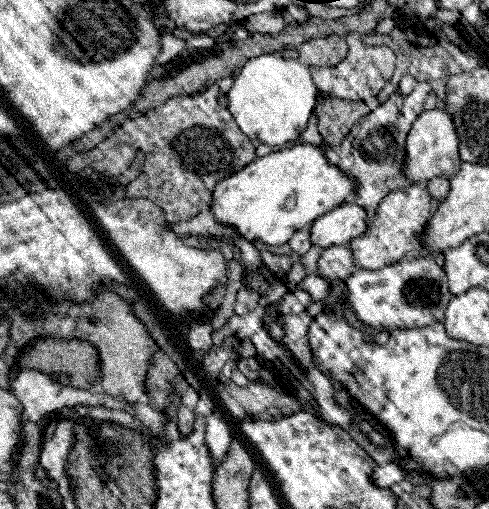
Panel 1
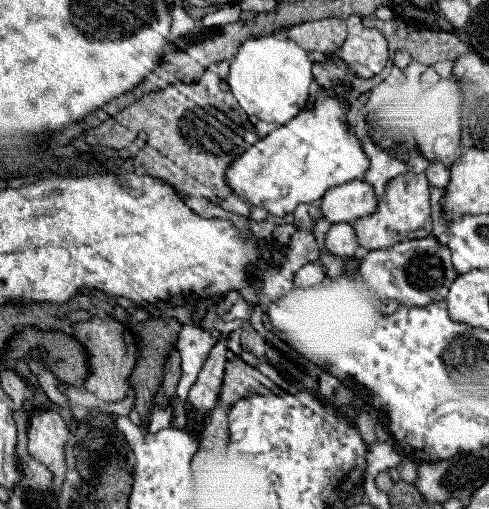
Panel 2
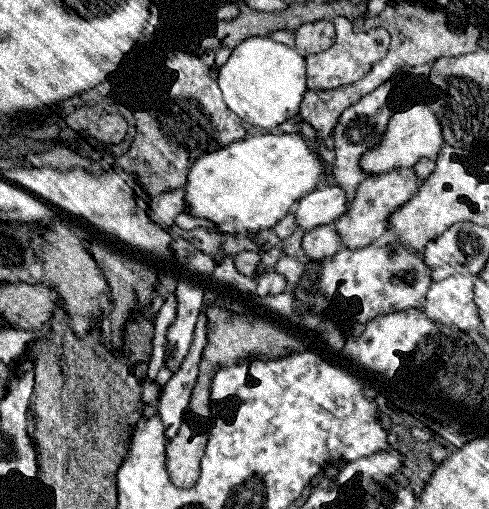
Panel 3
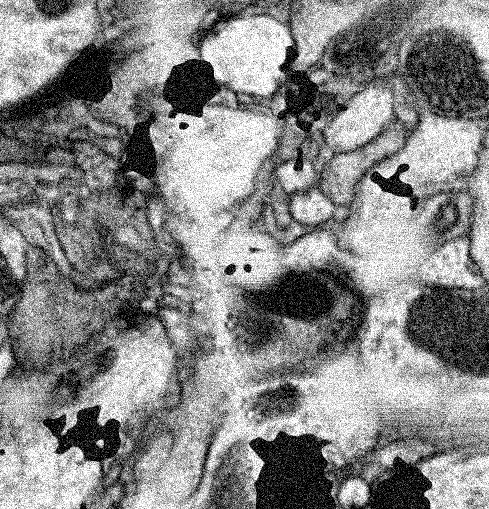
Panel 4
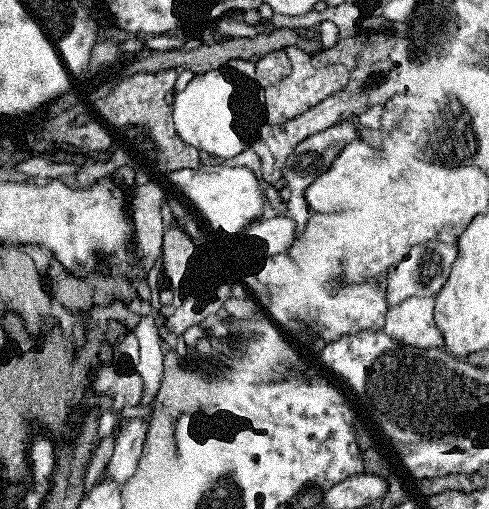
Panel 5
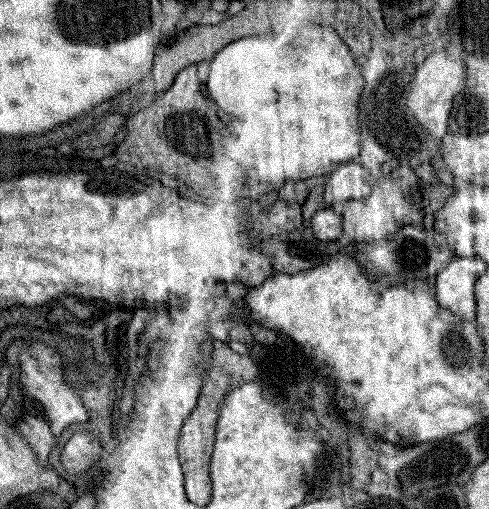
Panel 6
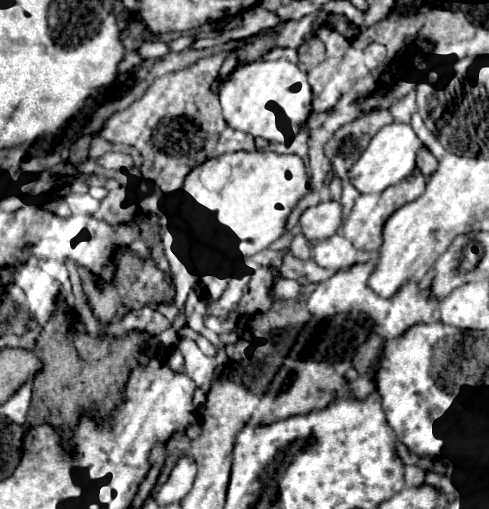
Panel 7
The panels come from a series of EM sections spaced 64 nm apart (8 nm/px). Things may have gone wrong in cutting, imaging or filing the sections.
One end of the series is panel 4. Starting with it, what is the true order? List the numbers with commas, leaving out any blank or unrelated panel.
4, 7, 5, 3, 1, 2, 6

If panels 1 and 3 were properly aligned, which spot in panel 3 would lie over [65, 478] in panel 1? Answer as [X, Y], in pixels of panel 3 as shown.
[31, 424]

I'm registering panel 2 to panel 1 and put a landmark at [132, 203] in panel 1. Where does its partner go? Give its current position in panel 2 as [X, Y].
[137, 179]

